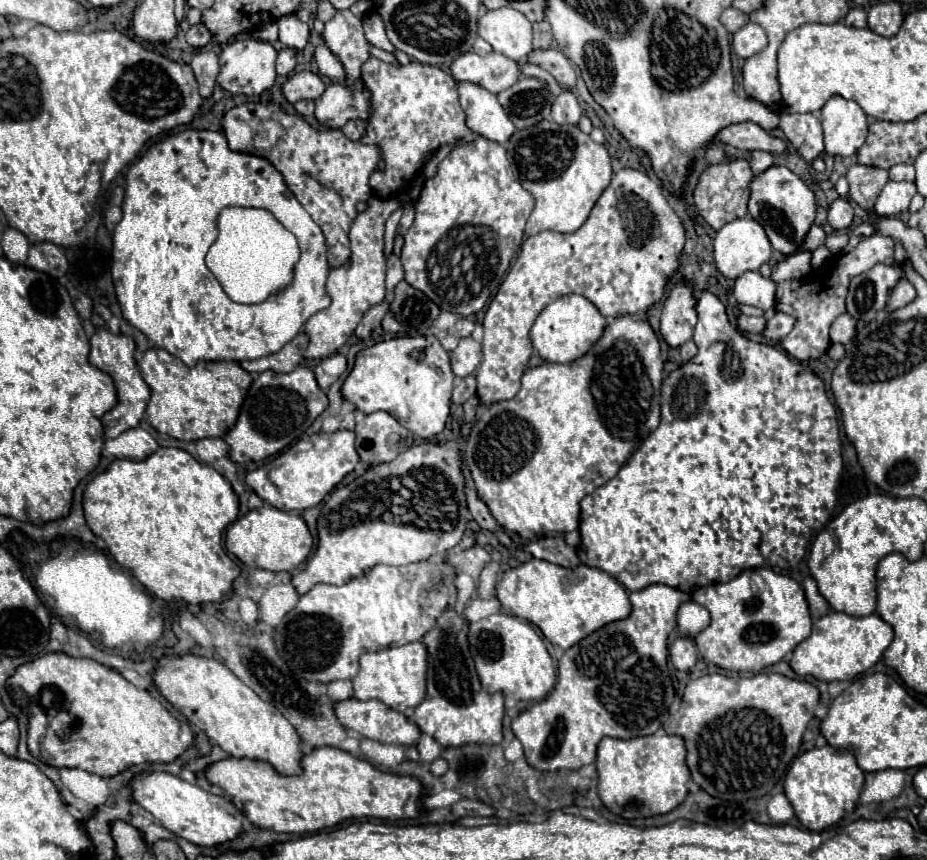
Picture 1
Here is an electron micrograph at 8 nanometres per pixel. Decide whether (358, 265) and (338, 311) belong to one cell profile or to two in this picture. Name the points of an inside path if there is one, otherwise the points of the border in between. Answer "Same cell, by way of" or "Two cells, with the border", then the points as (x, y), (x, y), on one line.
Same cell, by way of (347, 297), (344, 316)

